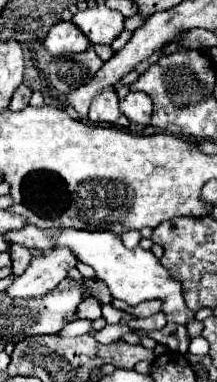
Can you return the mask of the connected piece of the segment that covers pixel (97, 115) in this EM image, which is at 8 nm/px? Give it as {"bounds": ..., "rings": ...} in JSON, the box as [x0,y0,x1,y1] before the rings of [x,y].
{"bounds":[87,89,129,127],"rings":[[[107,89],[105,93],[99,93],[93,99],[93,105],[89,109],[87,119],[91,123],[111,123],[117,127],[127,127],[129,121],[119,109],[119,97],[113,89]]]}

